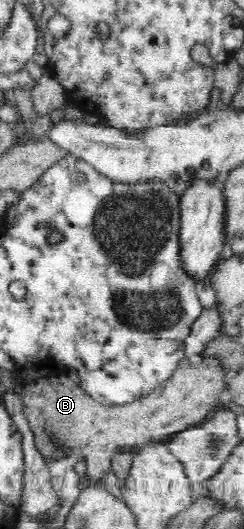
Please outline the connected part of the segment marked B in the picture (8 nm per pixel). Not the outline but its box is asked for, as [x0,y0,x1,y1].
[22,356,228,483]

